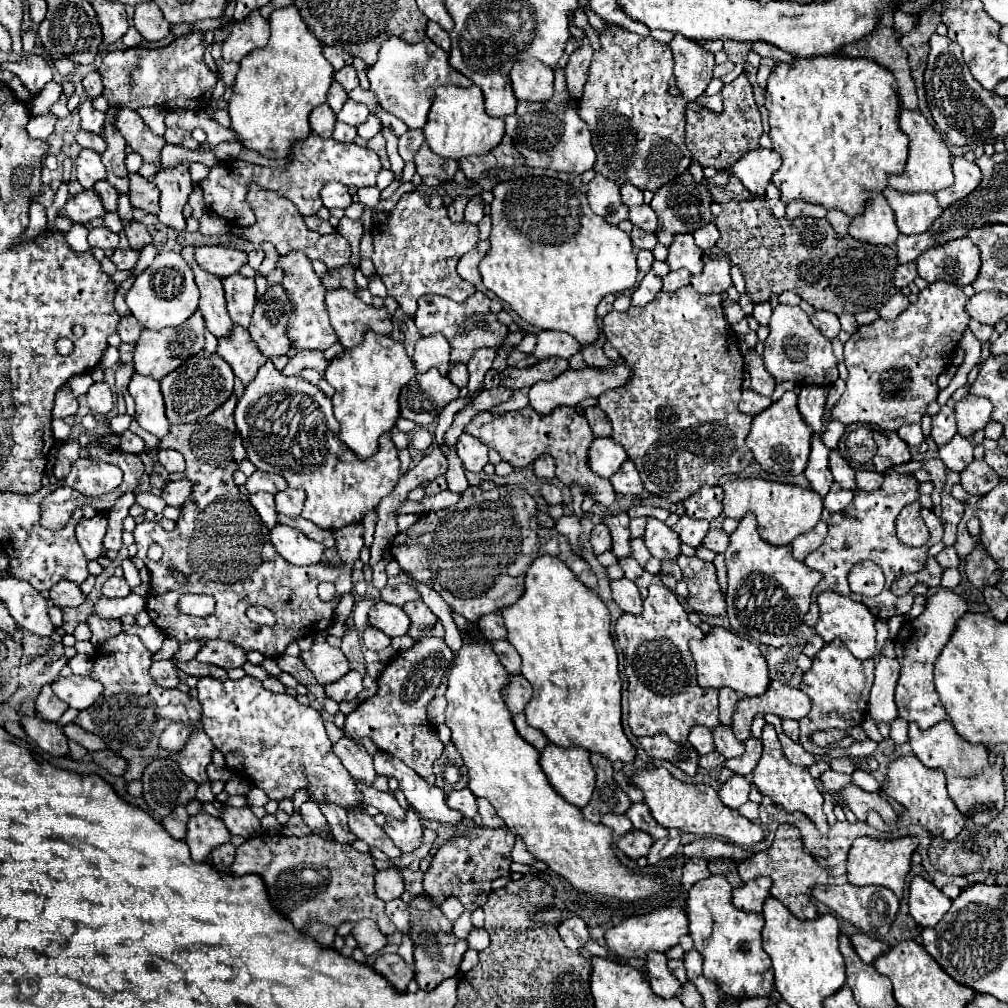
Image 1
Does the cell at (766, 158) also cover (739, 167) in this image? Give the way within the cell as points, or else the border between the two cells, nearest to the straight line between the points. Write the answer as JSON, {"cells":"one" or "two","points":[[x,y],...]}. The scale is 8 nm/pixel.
{"cells":"one","points":[[754,165]]}

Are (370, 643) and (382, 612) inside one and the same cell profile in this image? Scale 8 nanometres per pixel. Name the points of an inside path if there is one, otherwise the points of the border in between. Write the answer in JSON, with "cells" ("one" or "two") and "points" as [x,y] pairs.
{"cells":"two","points":[[371,625],[373,627],[376,627],[379,631],[385,633],[385,635],[388,635],[392,638]]}

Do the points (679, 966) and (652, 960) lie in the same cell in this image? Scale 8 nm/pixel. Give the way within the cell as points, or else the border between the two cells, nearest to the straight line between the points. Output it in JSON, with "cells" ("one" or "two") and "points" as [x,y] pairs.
{"cells":"two","points":[[668,960],[669,971],[682,984]]}

